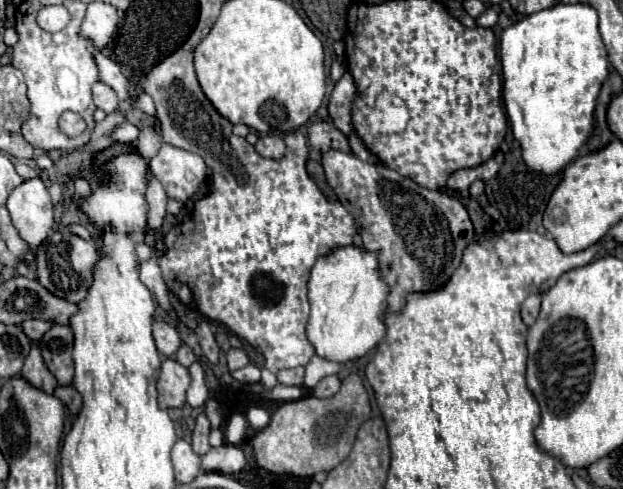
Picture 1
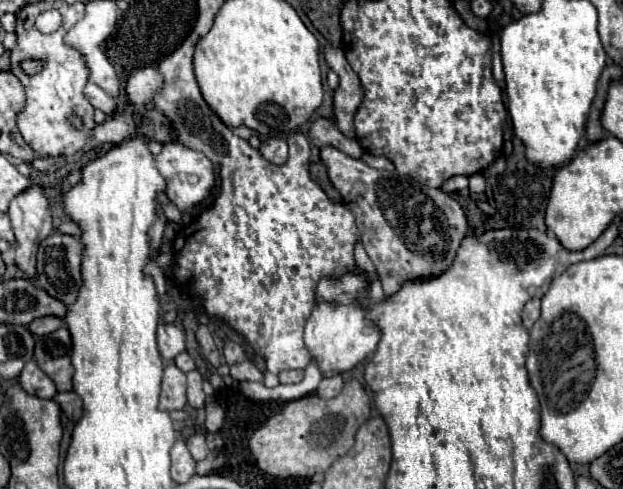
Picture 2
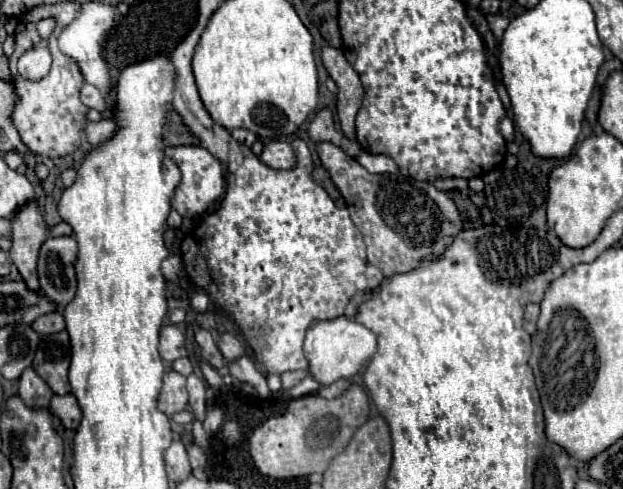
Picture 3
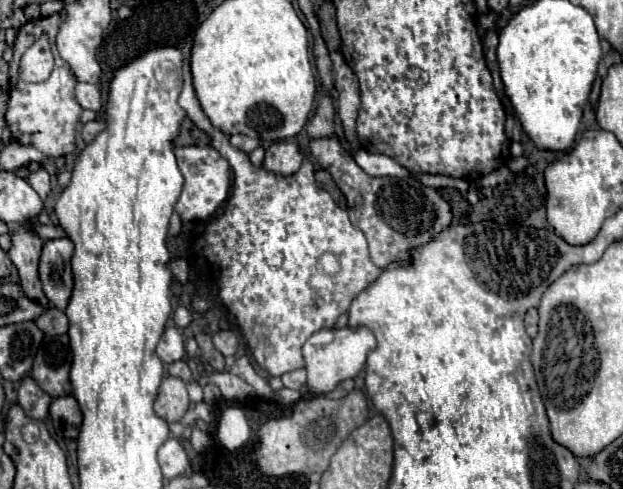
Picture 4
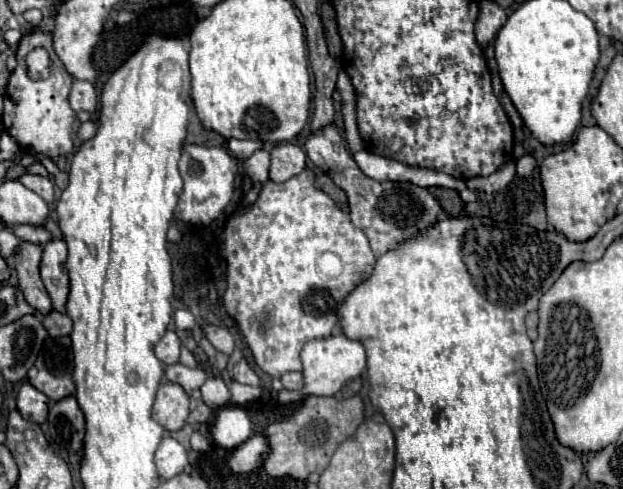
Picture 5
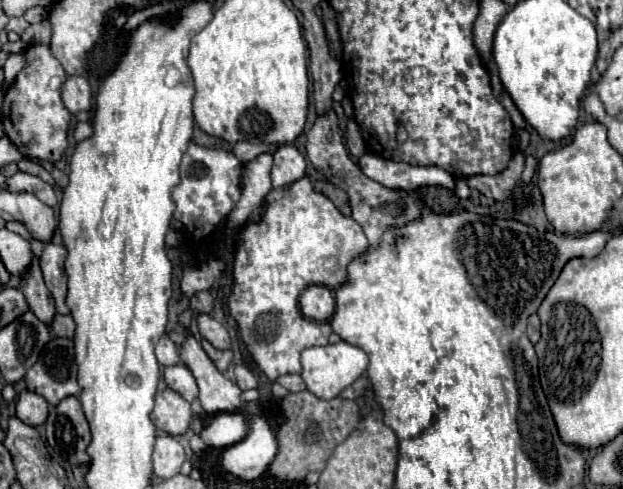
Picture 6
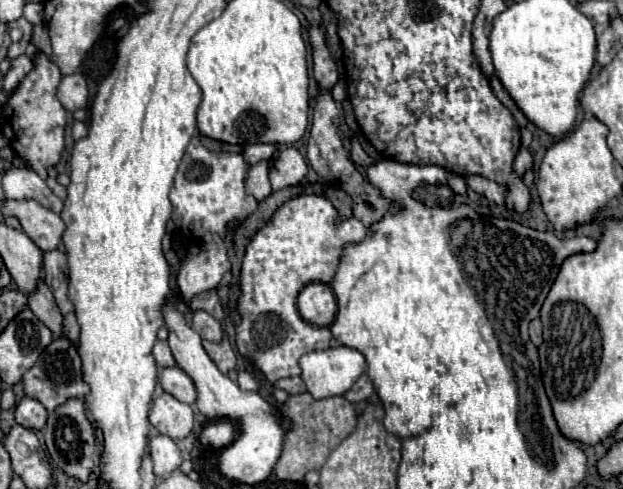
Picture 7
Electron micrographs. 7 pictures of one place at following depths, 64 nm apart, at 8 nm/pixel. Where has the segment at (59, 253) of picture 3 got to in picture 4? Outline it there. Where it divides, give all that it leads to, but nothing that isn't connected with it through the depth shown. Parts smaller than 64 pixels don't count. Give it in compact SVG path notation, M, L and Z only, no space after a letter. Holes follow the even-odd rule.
M56 238L44 242L40 256L40 280L46 298L54 308L66 310L72 294L72 242L68 238Z

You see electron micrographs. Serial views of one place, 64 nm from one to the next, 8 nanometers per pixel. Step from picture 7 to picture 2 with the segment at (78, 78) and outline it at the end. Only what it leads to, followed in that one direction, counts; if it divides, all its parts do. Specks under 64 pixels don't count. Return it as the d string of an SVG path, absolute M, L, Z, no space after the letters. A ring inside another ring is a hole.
M86 84L86 88L84 88L84 96L86 96L86 100L94 106L94 108L98 108L98 110L102 110L104 114L112 114L114 112L114 106L116 106L116 102L114 102L114 98L110 98L102 88L98 88L96 84Z

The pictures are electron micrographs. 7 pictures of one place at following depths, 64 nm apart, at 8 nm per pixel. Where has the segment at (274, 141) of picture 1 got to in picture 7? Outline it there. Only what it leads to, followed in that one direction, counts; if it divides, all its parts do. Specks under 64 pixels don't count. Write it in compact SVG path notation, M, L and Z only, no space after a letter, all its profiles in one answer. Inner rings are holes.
M286 148L280 152L270 172L272 190L282 190L286 186L292 186L294 182L304 182L304 176L306 176L304 156L294 148Z

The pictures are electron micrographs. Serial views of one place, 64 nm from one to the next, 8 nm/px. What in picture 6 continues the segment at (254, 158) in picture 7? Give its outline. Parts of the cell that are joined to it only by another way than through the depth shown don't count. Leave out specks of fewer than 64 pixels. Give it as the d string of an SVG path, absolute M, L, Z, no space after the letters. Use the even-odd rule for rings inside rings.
M238 142L238 144L234 144L234 150L232 150L236 156L238 156L238 160L240 162L250 162L250 160L254 160L256 156L260 156L260 154L264 154L264 152L268 152L268 146L266 144L250 144L250 142Z

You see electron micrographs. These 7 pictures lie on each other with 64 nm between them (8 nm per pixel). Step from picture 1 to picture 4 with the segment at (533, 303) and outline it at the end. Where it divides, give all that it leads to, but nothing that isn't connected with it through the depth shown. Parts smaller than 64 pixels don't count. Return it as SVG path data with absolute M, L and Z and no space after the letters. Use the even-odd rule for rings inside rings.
M530 308L530 310L526 312L526 320L524 320L524 324L526 324L526 332L528 332L528 336L534 338L536 332L538 332L538 312L536 312L536 308Z

